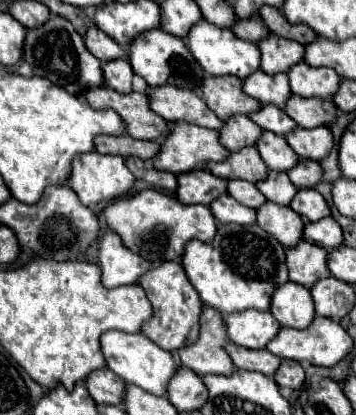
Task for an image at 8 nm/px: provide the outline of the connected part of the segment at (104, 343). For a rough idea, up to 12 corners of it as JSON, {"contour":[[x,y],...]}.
{"contour":[[105,331],[107,367],[165,395],[177,365],[141,333]]}

